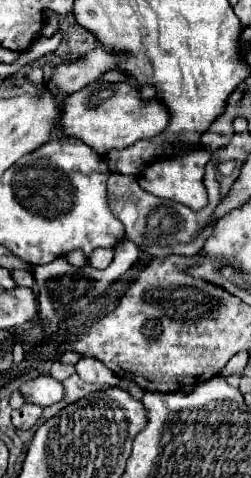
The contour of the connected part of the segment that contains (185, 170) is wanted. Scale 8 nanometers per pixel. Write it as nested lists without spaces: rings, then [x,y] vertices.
[[[192,149],[186,155],[178,155],[178,157],[172,157],[172,159],[155,160],[155,163],[146,165],[139,173],[137,179],[139,179],[140,187],[146,189],[148,193],[152,193],[156,197],[174,199],[174,201],[190,207],[192,211],[200,211],[208,203],[208,193],[206,193],[206,187],[202,183],[202,179],[204,179],[204,165],[206,165],[208,159],[210,159],[210,153],[206,149]]]

